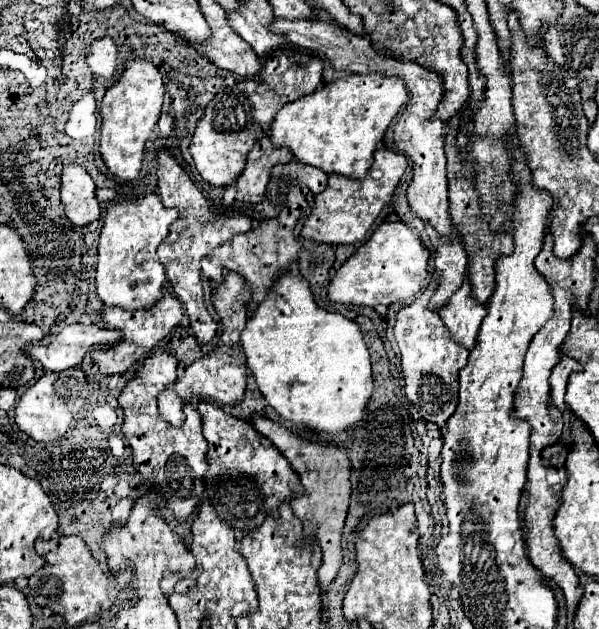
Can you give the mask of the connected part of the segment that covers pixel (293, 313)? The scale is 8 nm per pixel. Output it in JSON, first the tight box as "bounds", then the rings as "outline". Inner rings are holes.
{"bounds":[241,272,373,434],"outline":[[[285,272],[275,278],[271,290],[241,332],[241,346],[261,394],[281,418],[291,420],[299,428],[315,430],[317,434],[343,432],[363,418],[373,392],[373,380],[369,350],[363,342],[359,324],[341,314],[331,314],[319,308],[313,300],[309,282],[303,276]]]}

